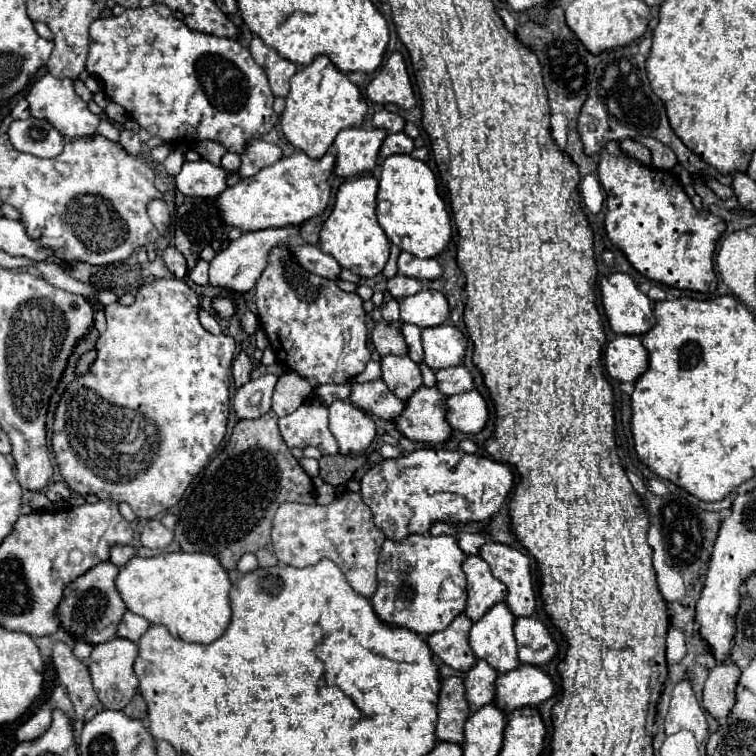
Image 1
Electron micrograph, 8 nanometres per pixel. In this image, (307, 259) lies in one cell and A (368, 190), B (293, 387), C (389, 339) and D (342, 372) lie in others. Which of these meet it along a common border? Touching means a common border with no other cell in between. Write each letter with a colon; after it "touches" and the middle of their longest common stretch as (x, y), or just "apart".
A: touches (329, 254)
B: apart
C: apart
D: touches (306, 269)

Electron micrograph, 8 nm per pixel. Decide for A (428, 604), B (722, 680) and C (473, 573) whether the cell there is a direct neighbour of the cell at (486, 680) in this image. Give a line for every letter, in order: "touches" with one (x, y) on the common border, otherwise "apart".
A: apart
B: apart
C: apart

